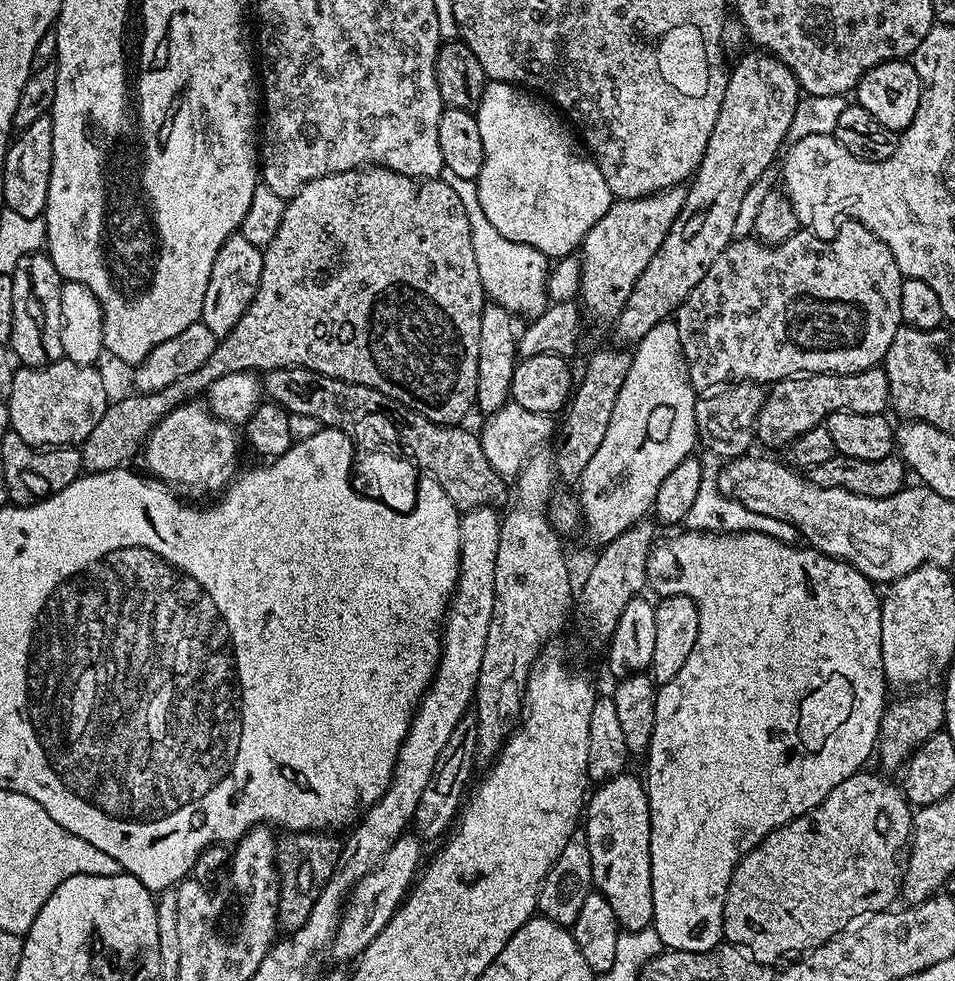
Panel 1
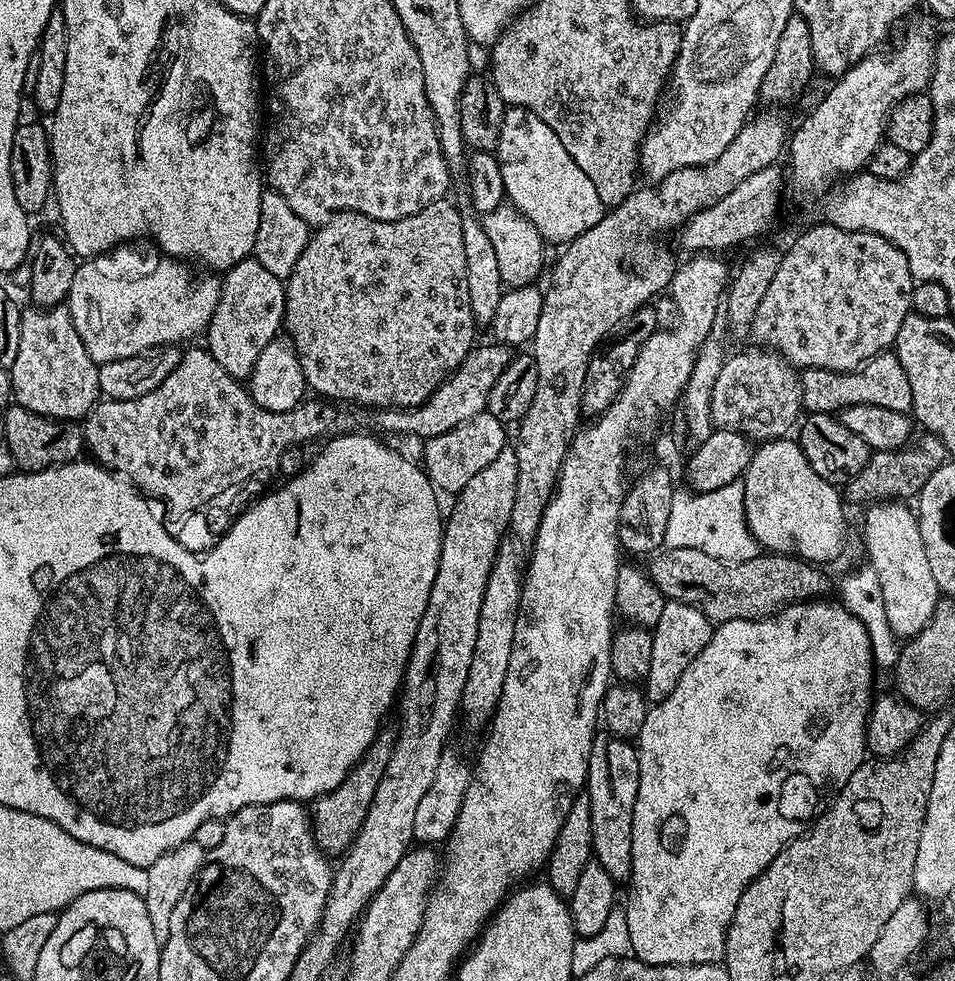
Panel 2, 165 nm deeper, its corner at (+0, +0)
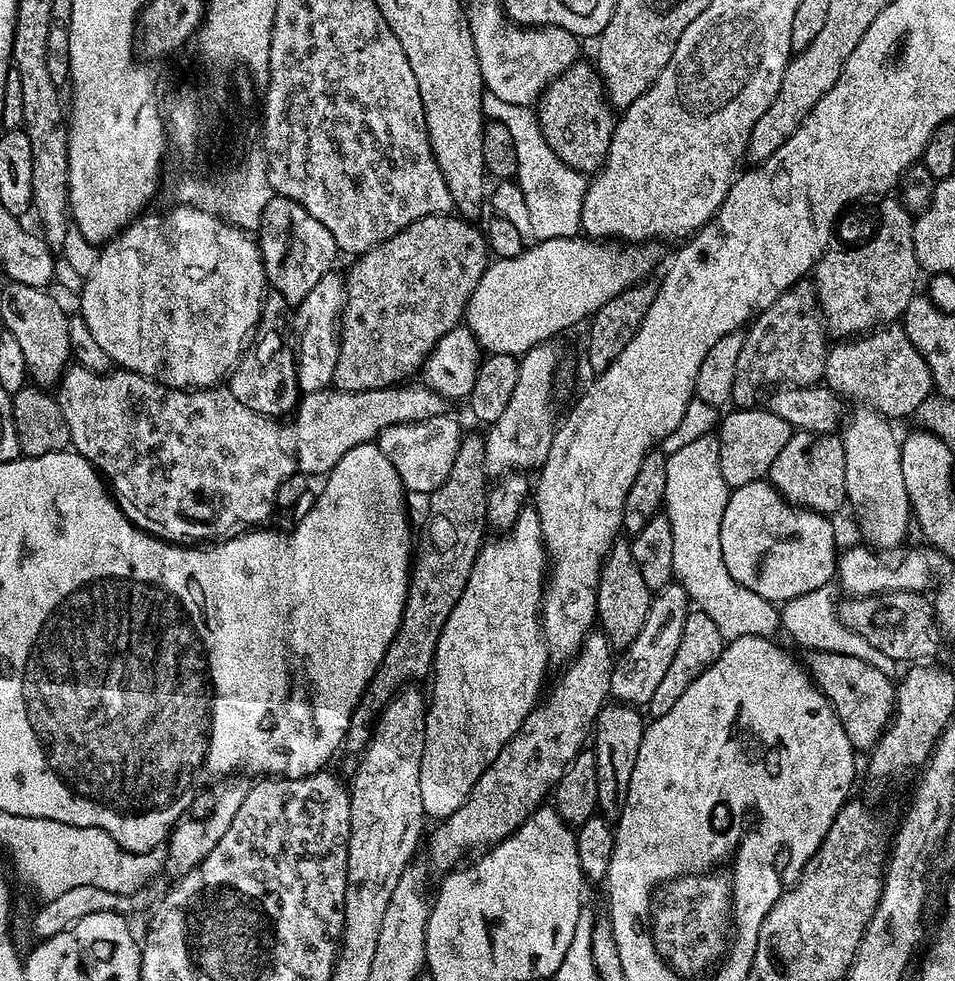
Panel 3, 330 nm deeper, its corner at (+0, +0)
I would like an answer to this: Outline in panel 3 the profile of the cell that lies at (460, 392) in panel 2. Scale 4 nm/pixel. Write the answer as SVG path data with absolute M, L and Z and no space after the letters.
M73 363L65 371L58 387L55 389L54 395L56 401L60 404L62 418L66 418L66 426L70 426L71 447L80 456L84 456L92 463L96 471L107 481L111 491L114 493L116 503L119 504L120 509L126 514L128 520L132 521L137 528L143 528L145 532L150 532L152 535L161 538L189 536L192 539L189 541L192 542L212 542L217 538L227 537L229 533L239 529L241 526L263 525L260 523L271 514L272 510L274 511L274 501L278 494L279 486L282 482L286 482L295 472L311 474L313 477L315 475L323 477L332 471L332 468L342 458L342 454L354 450L354 446L373 443L390 426L394 426L395 424L409 424L415 420L425 420L426 418L445 415L446 408L444 408L444 404L446 405L446 398L432 388L429 388L427 383L416 383L405 382L399 386L375 388L374 390L366 390L365 392L342 392L335 386L323 388L321 392L305 392L299 404L296 405L294 415L285 420L263 416L254 410L250 410L250 406L242 406L242 402L238 402L238 398L234 398L234 394L227 386L193 388L191 390L165 388L161 381L151 380L150 377L143 376L137 372L127 370L95 372L94 370L83 368L78 363Z

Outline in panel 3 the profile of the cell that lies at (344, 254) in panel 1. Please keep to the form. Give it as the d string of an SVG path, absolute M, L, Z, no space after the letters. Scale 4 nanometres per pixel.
M441 214L438 216L427 216L418 218L418 222L410 222L394 238L374 246L368 252L359 253L352 264L352 269L346 272L346 287L348 289L348 299L344 302L344 315L340 325L340 354L338 356L338 366L335 370L335 387L342 392L365 392L375 388L390 388L399 386L405 382L411 381L412 376L423 369L424 364L428 361L428 355L434 350L437 342L444 337L450 330L461 327L468 311L468 303L490 263L490 253L488 242L483 231L480 232L475 228L475 223L461 218L456 214Z

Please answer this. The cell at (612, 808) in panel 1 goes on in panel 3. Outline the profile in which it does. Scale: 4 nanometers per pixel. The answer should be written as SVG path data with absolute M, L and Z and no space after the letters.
M609 702L596 719L594 751L598 758L598 812L609 822L620 819L626 794L630 790L630 774L634 774L634 762L638 758L638 746L642 746L646 720L636 712L639 711L633 705Z

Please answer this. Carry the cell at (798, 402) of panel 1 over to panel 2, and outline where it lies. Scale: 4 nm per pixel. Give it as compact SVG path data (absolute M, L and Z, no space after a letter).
M891 351L880 353L854 372L831 372L825 368L806 368L799 373L804 408L809 413L830 412L839 414L844 408L859 404L886 406L886 410L911 413L910 382L902 362Z

